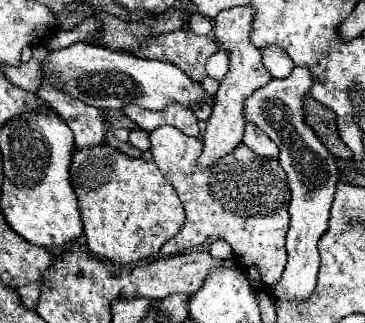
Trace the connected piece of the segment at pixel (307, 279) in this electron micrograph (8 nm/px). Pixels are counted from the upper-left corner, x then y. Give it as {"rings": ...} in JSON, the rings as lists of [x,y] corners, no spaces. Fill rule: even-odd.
{"rings":[[[297,66],[289,78],[271,80],[267,86],[263,86],[261,90],[255,90],[245,100],[245,122],[253,122],[255,126],[259,126],[261,132],[265,132],[279,146],[279,150],[281,150],[279,164],[287,172],[287,184],[291,190],[291,204],[289,204],[291,222],[289,222],[287,244],[285,244],[287,246],[287,266],[285,266],[281,282],[277,286],[273,286],[273,290],[271,290],[271,294],[275,298],[283,298],[283,300],[305,300],[315,290],[317,272],[319,272],[317,242],[323,236],[323,232],[327,230],[329,210],[331,210],[335,190],[337,190],[335,186],[339,182],[339,170],[337,170],[333,154],[329,154],[329,150],[325,150],[325,144],[313,134],[313,130],[309,130],[309,126],[305,126],[305,110],[301,110],[301,102],[309,88],[311,88],[311,72],[307,68]]]}

